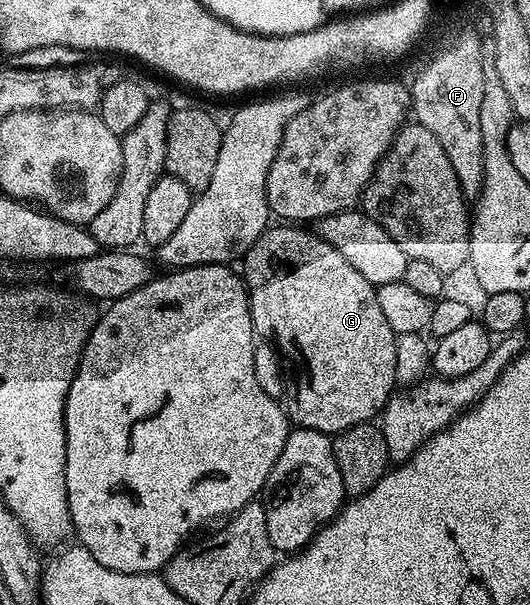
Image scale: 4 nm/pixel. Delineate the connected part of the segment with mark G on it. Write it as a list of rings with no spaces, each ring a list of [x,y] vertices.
[[[299,225],[275,226],[264,231],[262,237],[248,249],[241,260],[241,266],[243,266],[241,275],[247,284],[251,320],[255,326],[256,336],[260,340],[268,339],[279,350],[279,355],[283,358],[283,367],[287,370],[287,391],[291,394],[287,403],[285,402],[285,414],[288,420],[295,427],[313,429],[334,437],[340,435],[342,431],[348,431],[362,423],[372,422],[382,412],[388,399],[396,390],[397,382],[394,375],[397,362],[396,333],[393,329],[389,329],[389,321],[385,321],[384,315],[381,314],[381,305],[377,302],[375,287],[369,281],[365,281],[365,277],[361,277],[361,273],[357,273],[357,269],[353,269],[353,265],[349,265],[349,261],[345,261],[345,257],[333,245],[320,239],[314,230],[304,229]]]

